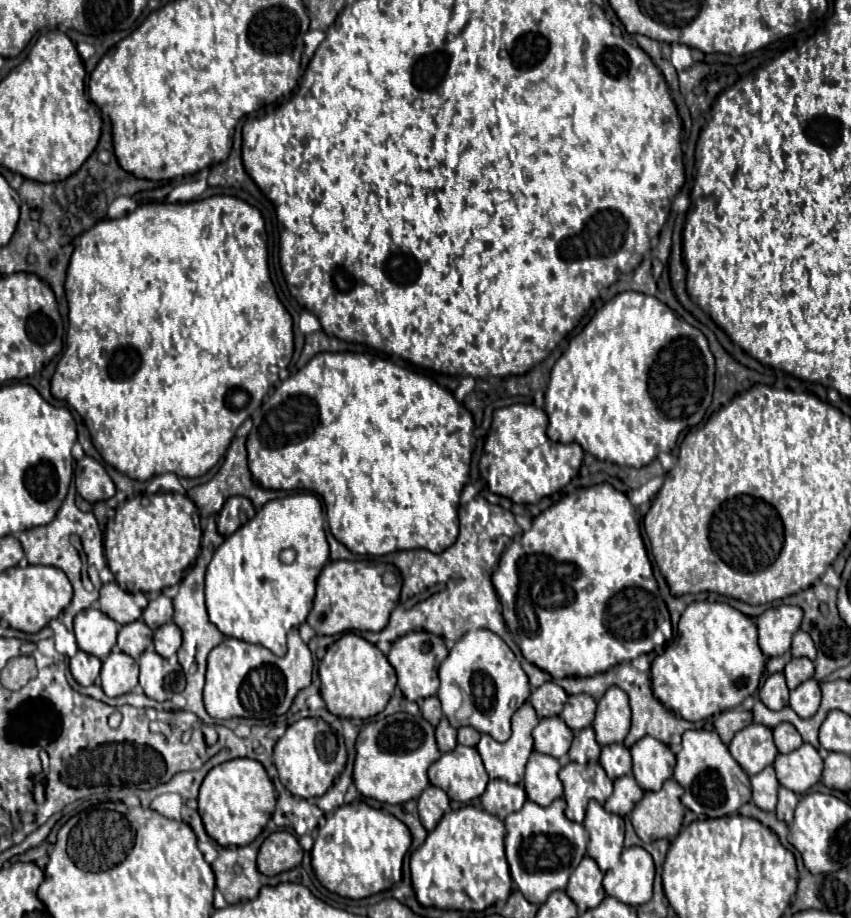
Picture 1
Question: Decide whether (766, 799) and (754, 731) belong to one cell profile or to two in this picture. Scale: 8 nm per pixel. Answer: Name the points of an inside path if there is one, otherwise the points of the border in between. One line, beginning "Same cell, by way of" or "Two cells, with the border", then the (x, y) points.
Two cells, with the border (749, 777), (753, 776), (754, 774), (758, 774), (758, 772), (761, 772), (762, 770), (764, 770), (764, 768), (773, 765)

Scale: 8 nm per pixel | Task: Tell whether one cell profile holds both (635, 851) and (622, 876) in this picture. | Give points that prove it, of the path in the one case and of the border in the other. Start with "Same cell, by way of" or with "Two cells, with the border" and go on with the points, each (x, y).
Same cell, by way of (631, 865)

